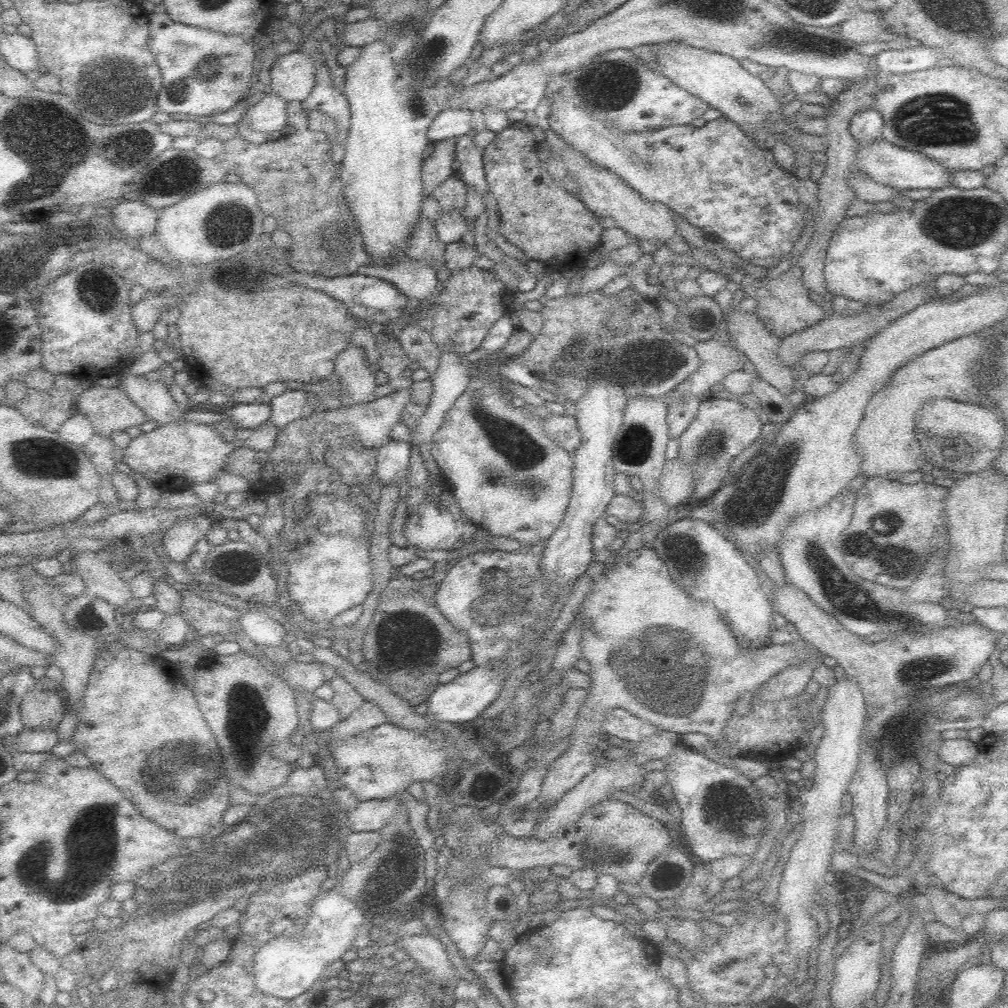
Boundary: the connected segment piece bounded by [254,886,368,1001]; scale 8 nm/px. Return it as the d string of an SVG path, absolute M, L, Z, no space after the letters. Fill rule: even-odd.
M339 886L332 887L329 890L322 890L316 896L311 904L311 914L308 925L304 932L295 938L274 938L264 945L256 954L254 954L254 976L256 976L256 988L268 996L276 998L286 998L291 1001L292 998L299 997L300 994L306 993L308 989L314 988L319 976L323 973L324 968L334 959L347 958L356 950L364 945L365 931L368 926L367 915L364 914L362 907L346 897Z

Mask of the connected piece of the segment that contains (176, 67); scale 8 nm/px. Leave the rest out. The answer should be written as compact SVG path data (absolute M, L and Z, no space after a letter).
M166 12L152 13L148 16L150 29L150 51L160 66L162 86L158 93L157 108L174 114L194 114L194 116L212 116L230 110L239 100L246 96L250 89L250 79L254 76L254 44L251 40L243 40L239 36L224 36L223 34L174 22Z

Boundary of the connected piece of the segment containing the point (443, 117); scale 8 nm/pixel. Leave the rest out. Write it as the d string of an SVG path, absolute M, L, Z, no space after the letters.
M462 107L442 109L428 127L428 142L436 143L446 138L460 138L472 132L471 121L475 114Z

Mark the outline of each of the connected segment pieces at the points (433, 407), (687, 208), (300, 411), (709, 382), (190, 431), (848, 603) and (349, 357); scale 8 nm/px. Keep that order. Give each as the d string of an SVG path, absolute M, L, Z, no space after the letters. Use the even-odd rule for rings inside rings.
M442 352L442 360L440 366L436 370L436 374L432 376L432 400L430 406L426 410L426 414L420 418L418 426L416 426L415 436L412 437L412 448L419 448L426 442L430 443L436 431L441 427L445 420L446 413L452 408L457 398L466 390L466 386L470 384L470 378L479 364L466 362L462 354L454 354L453 352Z
M553 95L552 100L548 124L552 125L552 129L559 132L560 136L562 136L566 142L574 146L578 152L588 156L593 162L618 174L631 188L634 188L634 190L640 193L642 197L647 198L647 200L652 200L653 202L662 202L662 204L668 206L672 212L684 216L690 224L702 229L704 234L710 239L723 242L726 248L734 252L738 264L750 263L755 267L762 266L765 269L769 269L779 264L784 256L792 254L790 251L794 248L794 244L796 244L796 241L800 238L800 232L802 232L802 229L805 227L804 216L808 209L808 207L800 201L796 192L800 181L796 179L793 172L788 172L778 166L770 148L754 145L754 143L750 141L750 138L744 135L744 131L738 126L738 123L731 121L726 115L722 115L708 122L706 121L702 128L696 128L690 123L686 126L670 126L670 128L662 128L662 130L654 130L654 132L644 132L644 134L620 134L620 131L612 128L611 124L592 118L587 112L578 108L575 104L570 104L570 102L566 102L565 100L557 100L555 95Z
M284 389L278 396L272 398L270 402L270 421L281 429L286 424L291 423L292 420L304 416L308 407L307 395L302 389Z
M731 337L729 340L726 344L710 338L694 345L702 359L702 366L696 368L696 372L680 384L680 394L706 396L706 392L710 392L710 386L720 384L729 372L744 368L746 358L738 354L737 346Z
M183 416L168 424L156 427L154 430L142 433L132 438L130 446L122 450L122 463L128 466L126 470L144 474L145 482L153 483L170 478L184 478L190 484L200 484L212 481L225 470L228 455L234 446L222 440L222 430L227 425L224 421L206 425L192 422Z
M848 486L844 487L835 497L819 506L813 511L804 511L793 516L783 528L777 551L785 572L785 578L790 583L796 585L798 589L810 595L812 601L816 601L824 611L832 614L849 632L858 634L867 639L881 638L906 638L912 634L934 634L940 628L948 624L946 620L946 610L939 604L908 604L903 600L903 589L895 589L884 585L876 584L856 576L848 568L845 560L842 560L839 536L842 531L850 524L854 512L854 500L857 491L848 491Z
M364 344L346 346L335 360L336 377L344 383L340 405L359 405L370 400L369 396L374 394L377 386L374 372L364 353Z

